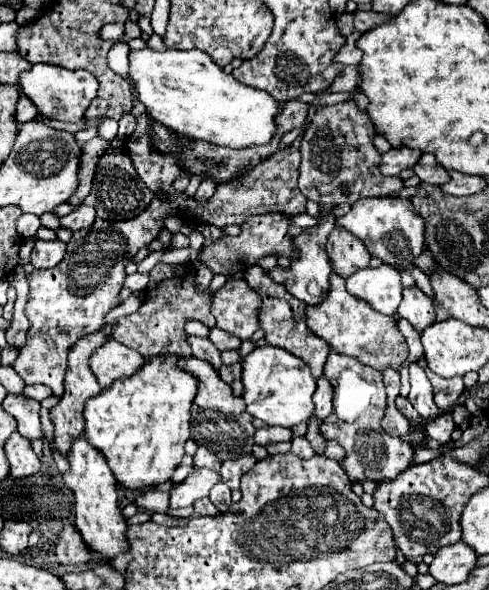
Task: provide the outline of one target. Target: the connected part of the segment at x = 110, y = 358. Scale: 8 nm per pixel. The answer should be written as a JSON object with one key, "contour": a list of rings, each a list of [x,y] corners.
{"contour":[[[108,339],[90,357],[90,369],[96,375],[102,389],[110,387],[110,383],[120,377],[136,373],[142,367],[142,363],[144,363],[142,355],[114,339]]]}

